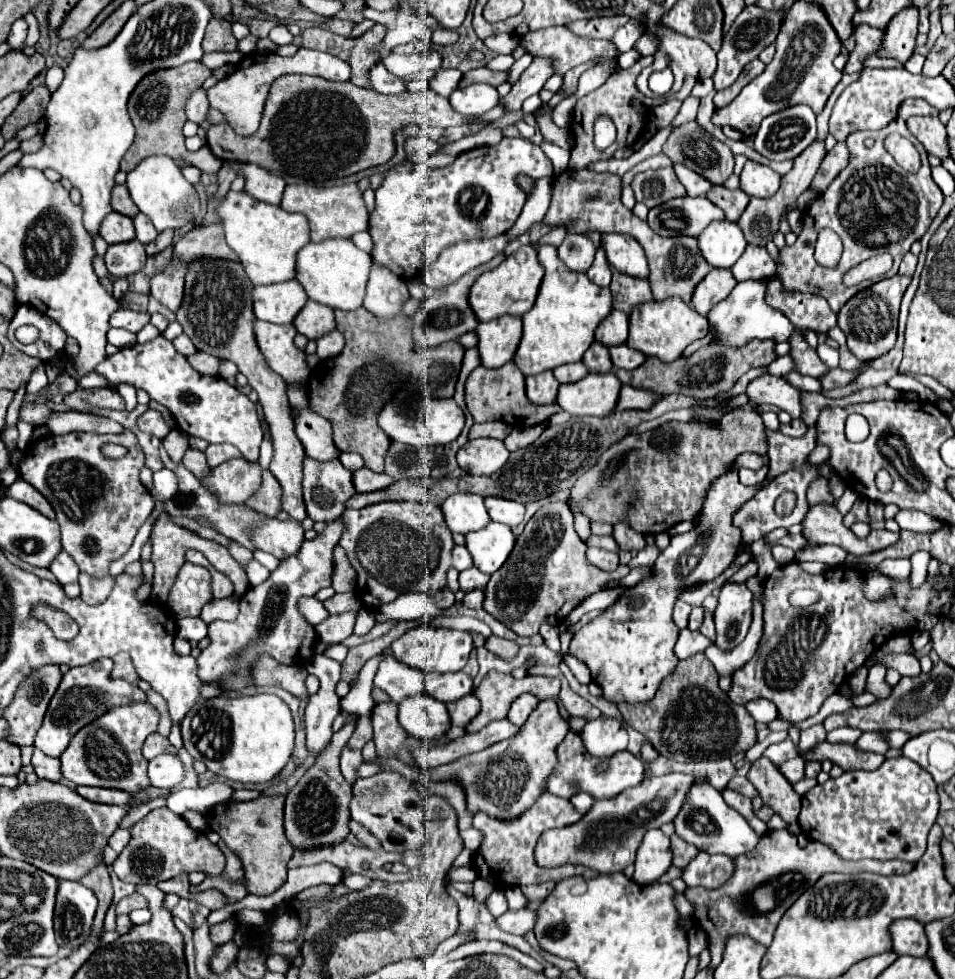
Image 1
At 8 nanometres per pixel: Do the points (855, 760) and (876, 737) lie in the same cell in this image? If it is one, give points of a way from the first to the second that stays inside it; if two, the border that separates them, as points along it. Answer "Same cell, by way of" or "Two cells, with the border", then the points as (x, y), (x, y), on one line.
Two cells, with the border (855, 745), (855, 749), (861, 750), (862, 752), (871, 752), (884, 755)

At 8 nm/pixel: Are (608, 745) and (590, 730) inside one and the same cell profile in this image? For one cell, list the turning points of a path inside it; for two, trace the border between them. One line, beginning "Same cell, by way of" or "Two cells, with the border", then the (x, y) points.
Same cell, by way of (597, 742)

